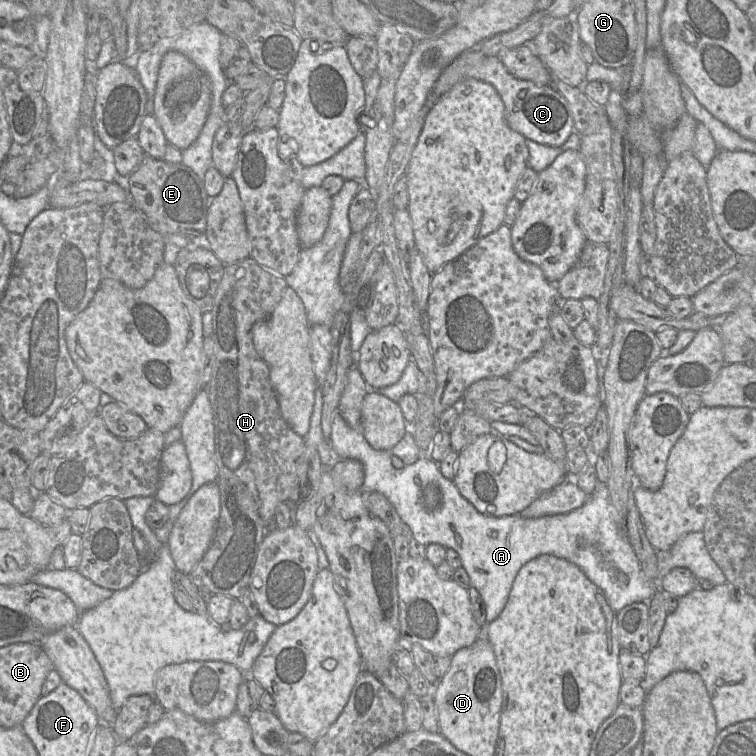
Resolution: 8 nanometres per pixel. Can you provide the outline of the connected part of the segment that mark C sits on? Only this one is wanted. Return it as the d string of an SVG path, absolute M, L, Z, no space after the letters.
M466 52L454 59L435 82L427 104L433 105L454 84L475 78L491 84L500 95L506 111L508 125L526 139L539 144L562 146L574 132L572 113L566 99L551 85L537 85L510 74L497 56L484 56L476 65L466 63Z

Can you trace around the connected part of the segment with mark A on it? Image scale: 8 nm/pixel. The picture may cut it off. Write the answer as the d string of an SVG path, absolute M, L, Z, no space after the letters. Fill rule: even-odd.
M338 410L332 414L330 444L338 458L357 459L362 463L362 495L372 492L383 494L403 523L408 525L417 542L425 546L437 543L459 554L470 585L480 593L485 603L487 624L503 611L520 568L543 554L566 559L578 566L603 592L616 613L634 602L648 602L660 590L662 578L675 567L688 568L698 580L710 580L715 586L727 581L709 554L702 531L683 535L667 551L656 551L659 585L647 580L624 529L622 516L611 502L607 484L598 481L597 477L595 490L587 501L568 513L538 518L524 518L519 514L495 517L478 512L459 493L453 481L441 474L439 464L427 455L403 469L395 469L391 463L391 450L372 448L362 431L351 428ZM620 575L628 577L625 587L619 586Z

